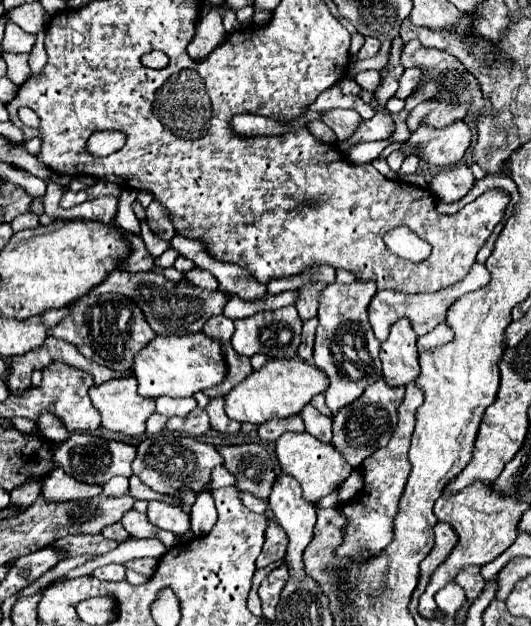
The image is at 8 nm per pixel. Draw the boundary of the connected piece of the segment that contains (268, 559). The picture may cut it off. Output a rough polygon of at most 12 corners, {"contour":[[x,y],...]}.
{"contour":[[273,522],[265,530],[263,554],[263,568],[285,556],[287,534]]}

